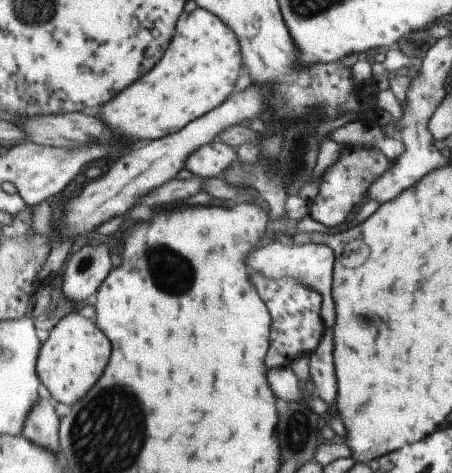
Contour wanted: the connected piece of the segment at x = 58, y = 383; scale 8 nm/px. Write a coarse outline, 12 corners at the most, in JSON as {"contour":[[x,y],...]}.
{"contour":[[66,314],[41,342],[38,380],[66,406],[98,381],[110,342]]}

